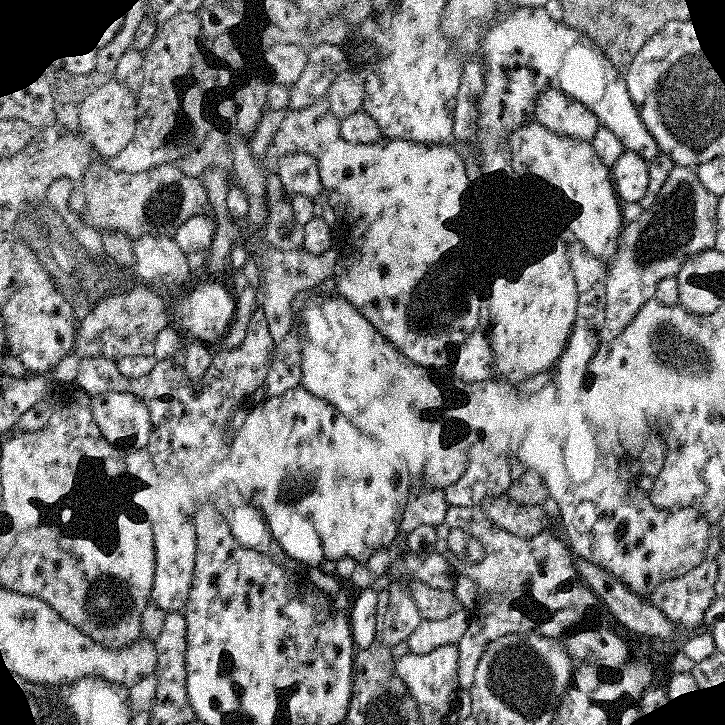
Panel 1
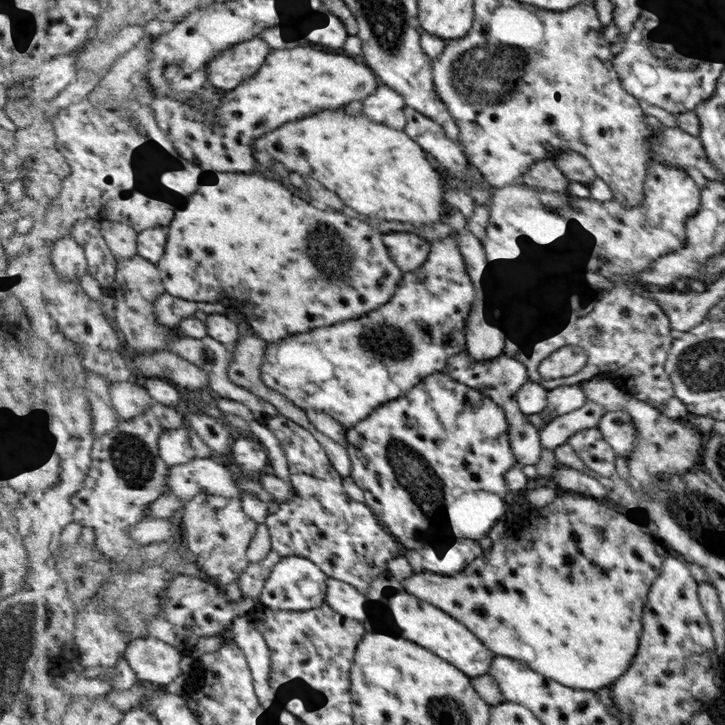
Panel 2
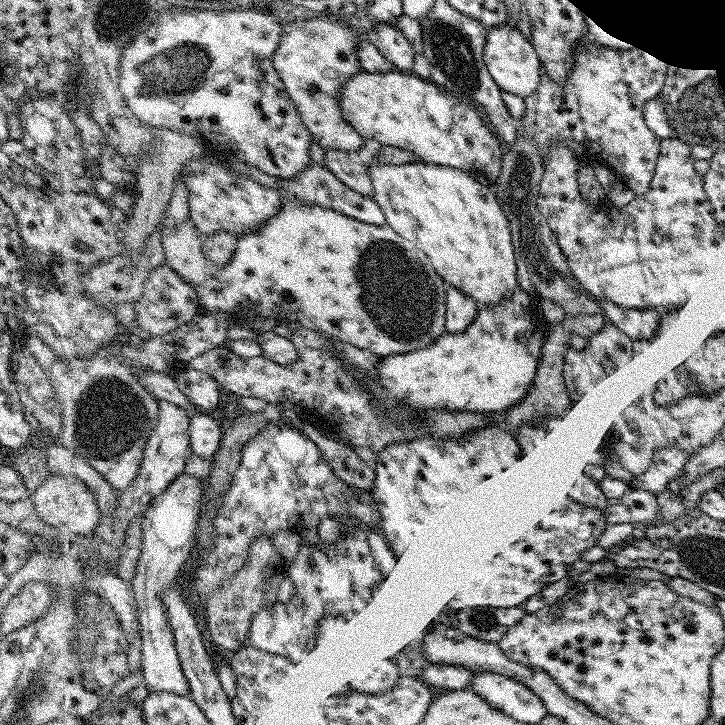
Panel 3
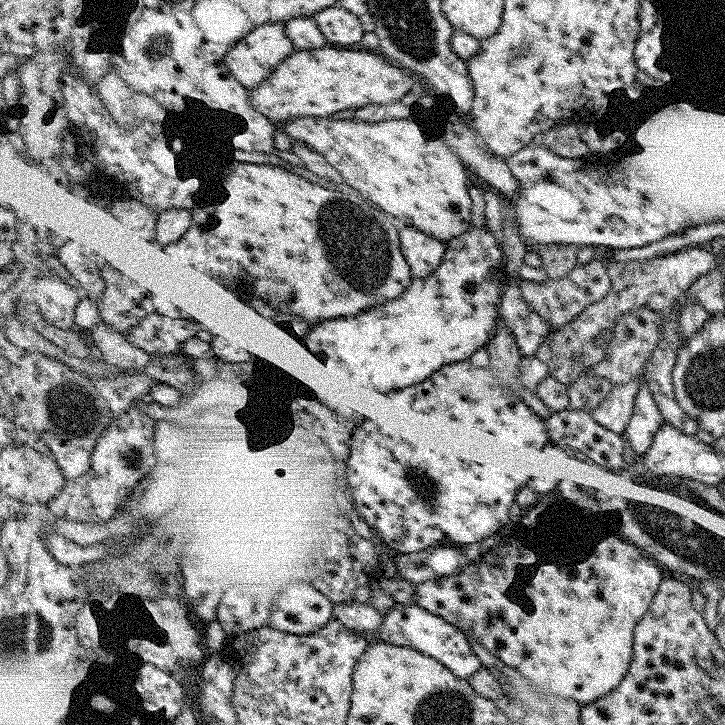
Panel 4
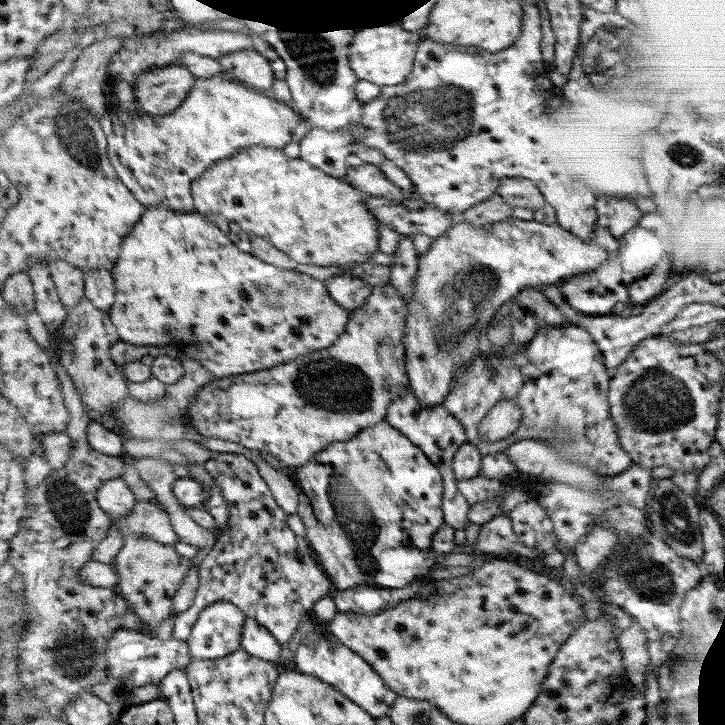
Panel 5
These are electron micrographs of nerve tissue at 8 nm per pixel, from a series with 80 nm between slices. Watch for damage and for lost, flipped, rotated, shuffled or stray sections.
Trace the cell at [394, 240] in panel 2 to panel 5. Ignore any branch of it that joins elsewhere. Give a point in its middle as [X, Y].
[353, 293]

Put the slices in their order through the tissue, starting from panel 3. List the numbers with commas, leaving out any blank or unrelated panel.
3, 4, 1, 2, 5

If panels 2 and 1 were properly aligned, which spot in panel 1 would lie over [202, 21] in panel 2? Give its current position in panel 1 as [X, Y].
[581, 52]

